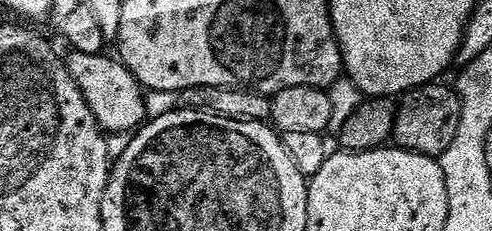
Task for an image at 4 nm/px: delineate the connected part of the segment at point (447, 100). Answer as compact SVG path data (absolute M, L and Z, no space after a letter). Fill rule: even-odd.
M438 81L416 85L403 99L398 99L395 111L395 132L393 142L398 149L408 150L410 154L423 154L426 158L436 160L442 158L443 153L453 144L457 137L457 128L461 124L461 100L450 85L439 86Z

